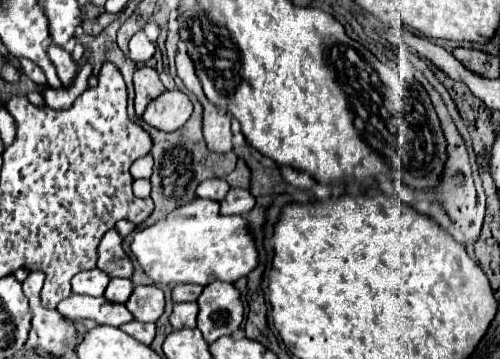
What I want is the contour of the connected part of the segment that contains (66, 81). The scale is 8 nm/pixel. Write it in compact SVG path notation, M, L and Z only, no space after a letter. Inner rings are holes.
M50 44L46 51L56 67L57 74L60 76L64 88L70 88L74 84L74 78L76 78L76 72L78 72L78 62L72 58L70 52L66 52L64 48L55 44Z

